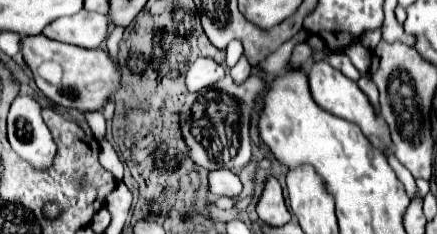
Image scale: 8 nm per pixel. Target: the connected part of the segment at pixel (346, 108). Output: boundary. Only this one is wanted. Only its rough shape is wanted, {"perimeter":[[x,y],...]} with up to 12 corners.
{"perimeter":[[325,59],[307,69],[321,109],[357,123],[375,147],[391,145],[369,99]]}

